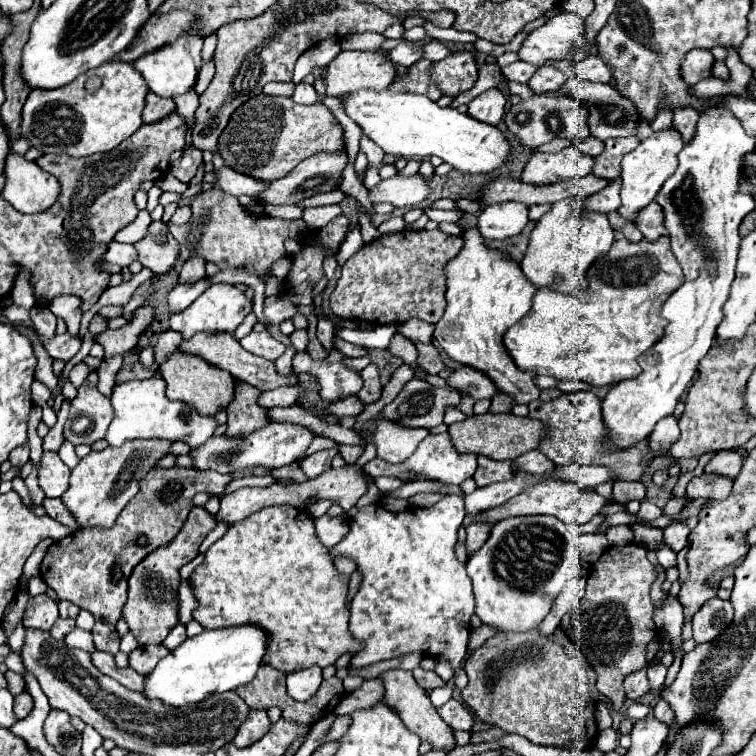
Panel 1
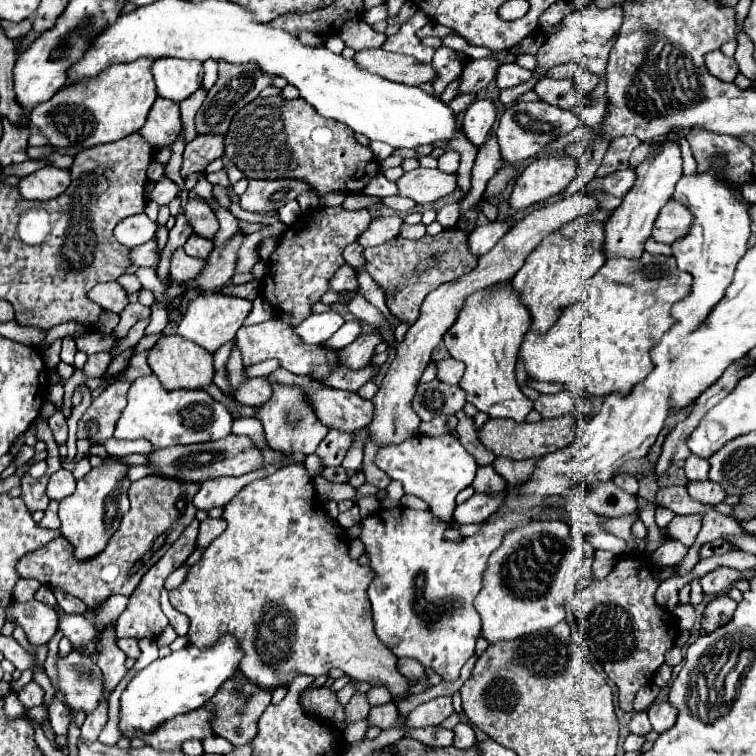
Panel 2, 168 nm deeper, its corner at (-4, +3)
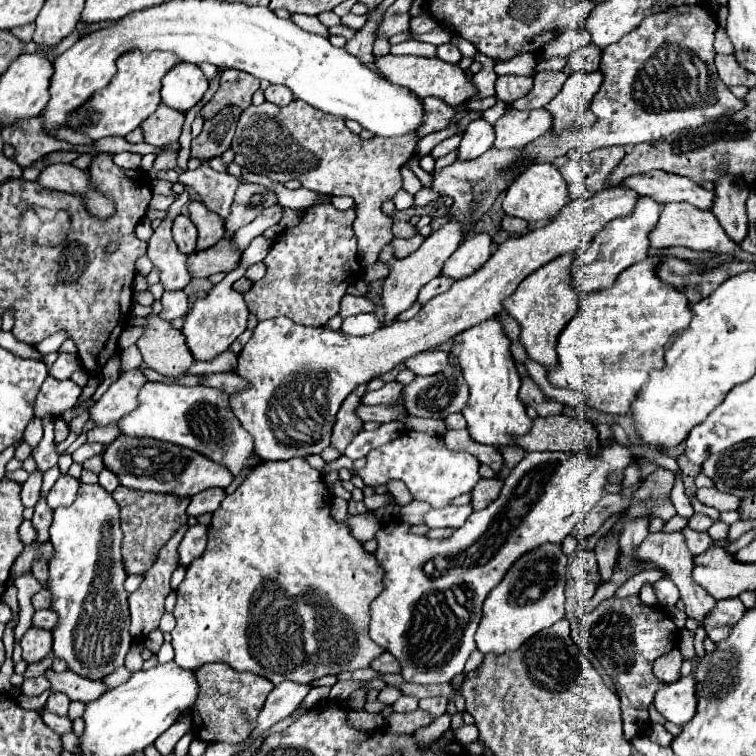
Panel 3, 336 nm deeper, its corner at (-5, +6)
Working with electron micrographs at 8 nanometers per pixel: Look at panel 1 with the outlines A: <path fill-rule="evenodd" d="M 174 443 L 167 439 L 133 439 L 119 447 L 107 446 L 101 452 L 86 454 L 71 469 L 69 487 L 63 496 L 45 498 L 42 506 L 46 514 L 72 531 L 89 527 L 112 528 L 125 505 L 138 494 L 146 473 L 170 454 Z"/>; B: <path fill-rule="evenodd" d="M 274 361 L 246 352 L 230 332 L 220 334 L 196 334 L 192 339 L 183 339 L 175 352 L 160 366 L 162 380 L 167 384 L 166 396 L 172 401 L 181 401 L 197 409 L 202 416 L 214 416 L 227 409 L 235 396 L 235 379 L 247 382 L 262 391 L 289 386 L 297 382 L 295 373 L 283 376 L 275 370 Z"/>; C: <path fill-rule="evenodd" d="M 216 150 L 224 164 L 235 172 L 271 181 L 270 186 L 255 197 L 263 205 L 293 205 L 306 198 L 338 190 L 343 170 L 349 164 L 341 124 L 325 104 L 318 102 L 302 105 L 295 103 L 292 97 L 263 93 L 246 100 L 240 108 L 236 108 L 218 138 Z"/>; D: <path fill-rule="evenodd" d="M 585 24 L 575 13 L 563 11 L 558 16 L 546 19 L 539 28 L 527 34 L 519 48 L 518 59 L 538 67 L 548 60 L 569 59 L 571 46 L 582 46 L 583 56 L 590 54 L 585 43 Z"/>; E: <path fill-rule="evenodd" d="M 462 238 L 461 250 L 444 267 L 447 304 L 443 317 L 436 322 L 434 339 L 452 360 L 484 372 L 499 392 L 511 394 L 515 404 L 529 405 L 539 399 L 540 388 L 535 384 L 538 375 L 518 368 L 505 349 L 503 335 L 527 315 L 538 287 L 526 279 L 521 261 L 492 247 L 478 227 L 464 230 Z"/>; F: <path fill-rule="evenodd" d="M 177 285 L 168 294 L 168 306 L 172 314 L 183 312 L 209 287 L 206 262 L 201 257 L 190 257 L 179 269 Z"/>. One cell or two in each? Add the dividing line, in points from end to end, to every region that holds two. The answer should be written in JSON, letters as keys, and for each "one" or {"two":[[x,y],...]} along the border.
{"A":{"two":[[60,498],[69,513],[79,527]]},"B":{"two":[[176,351],[197,355],[214,367],[228,371],[234,379]]},"C":{"two":[[344,148],[330,152],[317,151],[303,159],[283,177],[278,177],[271,181]]},"D":"one","E":"one","F":{"two":[[205,277],[192,283],[177,284]]}}

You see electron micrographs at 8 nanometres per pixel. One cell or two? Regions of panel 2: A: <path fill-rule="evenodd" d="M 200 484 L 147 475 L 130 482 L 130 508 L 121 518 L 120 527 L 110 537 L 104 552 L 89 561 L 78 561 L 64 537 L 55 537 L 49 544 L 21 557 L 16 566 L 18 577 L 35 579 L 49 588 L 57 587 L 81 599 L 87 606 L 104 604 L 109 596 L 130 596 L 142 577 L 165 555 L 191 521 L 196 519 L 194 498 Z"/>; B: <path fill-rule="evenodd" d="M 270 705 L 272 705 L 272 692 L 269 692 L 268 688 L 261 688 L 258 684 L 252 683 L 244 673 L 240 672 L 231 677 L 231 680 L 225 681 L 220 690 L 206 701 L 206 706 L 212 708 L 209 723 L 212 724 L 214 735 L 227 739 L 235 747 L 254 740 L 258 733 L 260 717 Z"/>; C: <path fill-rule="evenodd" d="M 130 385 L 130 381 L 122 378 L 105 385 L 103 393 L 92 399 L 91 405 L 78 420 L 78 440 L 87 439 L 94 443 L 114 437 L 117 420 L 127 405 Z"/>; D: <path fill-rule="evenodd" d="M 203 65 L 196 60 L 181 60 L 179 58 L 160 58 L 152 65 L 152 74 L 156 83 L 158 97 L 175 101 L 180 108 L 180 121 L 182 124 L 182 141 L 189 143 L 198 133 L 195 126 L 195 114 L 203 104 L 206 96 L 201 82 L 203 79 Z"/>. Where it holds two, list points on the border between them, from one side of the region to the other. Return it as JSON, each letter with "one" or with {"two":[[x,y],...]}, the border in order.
{"A":"one","B":"one","C":"one","D":{"two":[[202,86],[192,96],[178,103]]}}

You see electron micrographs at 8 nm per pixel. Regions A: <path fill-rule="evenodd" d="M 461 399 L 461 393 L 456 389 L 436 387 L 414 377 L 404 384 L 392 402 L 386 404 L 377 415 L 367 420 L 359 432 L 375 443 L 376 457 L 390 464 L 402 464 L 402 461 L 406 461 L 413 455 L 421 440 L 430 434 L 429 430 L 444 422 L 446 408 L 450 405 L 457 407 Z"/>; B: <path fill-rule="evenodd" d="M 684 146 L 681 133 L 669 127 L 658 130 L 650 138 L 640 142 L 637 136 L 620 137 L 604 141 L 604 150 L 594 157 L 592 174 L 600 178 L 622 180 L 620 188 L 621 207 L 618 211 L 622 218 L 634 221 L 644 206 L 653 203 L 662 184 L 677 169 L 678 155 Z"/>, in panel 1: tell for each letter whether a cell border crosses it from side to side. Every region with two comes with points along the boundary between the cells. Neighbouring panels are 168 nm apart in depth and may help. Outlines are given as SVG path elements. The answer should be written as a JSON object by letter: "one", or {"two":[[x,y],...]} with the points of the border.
{"A":{"two":[[428,430],[425,427],[407,427],[382,418],[373,428],[371,437]]},"B":{"two":[[640,142],[621,160],[620,177]]}}

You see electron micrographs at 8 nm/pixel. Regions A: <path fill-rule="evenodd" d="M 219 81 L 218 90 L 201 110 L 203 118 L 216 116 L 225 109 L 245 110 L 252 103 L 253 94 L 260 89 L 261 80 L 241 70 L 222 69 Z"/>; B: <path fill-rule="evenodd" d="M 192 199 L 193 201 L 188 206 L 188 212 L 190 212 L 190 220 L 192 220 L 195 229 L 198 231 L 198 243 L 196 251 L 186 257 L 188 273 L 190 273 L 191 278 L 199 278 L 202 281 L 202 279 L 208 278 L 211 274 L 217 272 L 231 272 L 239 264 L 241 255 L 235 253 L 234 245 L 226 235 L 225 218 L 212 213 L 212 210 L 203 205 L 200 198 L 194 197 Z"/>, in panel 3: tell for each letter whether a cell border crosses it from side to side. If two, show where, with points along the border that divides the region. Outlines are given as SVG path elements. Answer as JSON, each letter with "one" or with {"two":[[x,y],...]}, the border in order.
{"A":"one","B":{"two":[[227,236],[222,237],[208,247],[196,251]]}}

